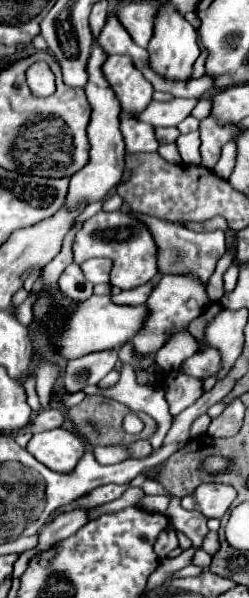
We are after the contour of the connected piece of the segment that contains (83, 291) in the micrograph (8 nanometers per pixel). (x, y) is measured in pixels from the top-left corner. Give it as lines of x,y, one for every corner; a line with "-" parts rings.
71,263
59,277
59,289
73,301
83,301
93,295
93,283
89,283
77,263

